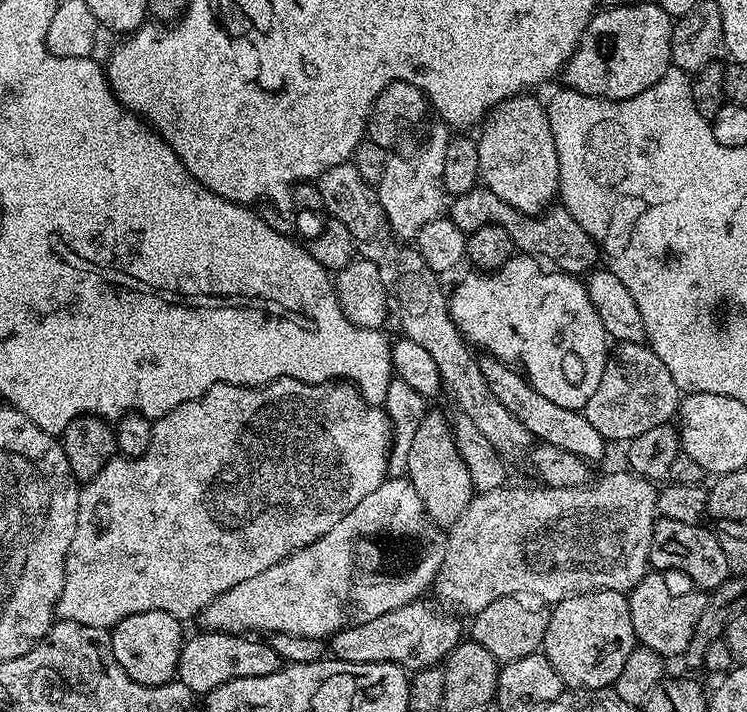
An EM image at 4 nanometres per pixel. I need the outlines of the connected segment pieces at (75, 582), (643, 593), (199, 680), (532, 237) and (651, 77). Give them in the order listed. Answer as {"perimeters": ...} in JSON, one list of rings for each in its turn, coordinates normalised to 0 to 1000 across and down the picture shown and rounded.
{"perimeters":[[[[379,528],[378,532],[360,539],[351,539],[345,545],[328,545],[325,539],[289,539],[265,560],[240,567],[237,573],[228,576],[221,584],[216,584],[213,590],[207,591],[201,610],[201,626],[195,626],[191,638],[175,643],[151,643],[126,673],[116,676],[108,684],[104,699],[104,739],[99,744],[99,761],[94,761],[94,772],[86,791],[86,822],[72,855],[74,864],[83,871],[110,874],[110,879],[126,879],[146,885],[154,882],[158,874],[163,874],[163,868],[169,868],[174,862],[190,862],[195,857],[217,857],[242,874],[250,874],[256,865],[257,869],[266,867],[268,861],[273,858],[273,853],[286,840],[292,840],[292,834],[319,823],[319,817],[329,817],[329,812],[340,812],[340,806],[351,806],[351,801],[361,801],[361,795],[367,795],[373,787],[382,787],[390,775],[408,770],[415,761],[431,756],[446,739],[452,739],[452,733],[458,728],[463,728],[463,722],[469,722],[469,716],[474,716],[474,711],[479,711],[479,705],[485,705],[485,699],[490,699],[490,694],[501,694],[501,688],[506,688],[506,683],[521,667],[521,640],[525,635],[525,621],[525,596],[519,587],[519,580],[513,572],[491,567],[474,539],[465,537],[411,539],[387,528]]],[[[869,806],[858,812],[841,837],[843,868],[849,874],[851,897],[861,909],[885,919],[894,919],[901,910],[906,919],[914,919],[924,907],[924,896],[929,896],[929,879],[934,879],[934,868],[940,868],[950,843],[937,829],[925,829],[917,837],[898,837],[889,827],[889,815],[890,810],[884,806]]],[[[268,885],[264,893],[253,892],[241,909],[241,923],[236,937],[240,959],[257,972],[277,975],[313,952],[351,952],[356,947],[375,942],[378,928],[359,906],[357,897],[339,896],[320,888],[280,888]]],[[[639,261],[631,264],[628,270],[618,271],[609,277],[604,287],[604,309],[608,317],[613,317],[617,324],[629,327],[640,323],[640,317],[652,315],[672,317],[672,323],[683,329],[687,344],[700,358],[719,361],[732,368],[740,378],[758,382],[763,388],[780,389],[799,375],[802,365],[798,364],[805,364],[803,344],[795,340],[795,334],[790,334],[790,329],[784,329],[784,323],[779,323],[774,312],[768,312],[766,302],[754,289],[732,292],[722,303],[705,303],[688,295],[688,289],[672,284],[667,272],[661,272],[655,264],[647,261]]],[[[859,3],[854,8],[810,10],[799,15],[798,21],[784,37],[779,53],[771,66],[771,74],[755,91],[752,112],[759,122],[786,135],[799,135],[807,140],[837,140],[859,132],[892,98],[900,94],[900,37],[902,28],[886,14],[882,4]]]]}

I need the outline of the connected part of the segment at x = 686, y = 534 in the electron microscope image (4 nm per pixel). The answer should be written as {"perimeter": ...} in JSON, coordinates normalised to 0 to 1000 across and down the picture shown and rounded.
{"perimeter":[[[902,728],[880,729],[870,756],[867,789],[880,805],[912,803],[922,809],[937,829],[959,826],[977,808],[972,778],[952,740],[908,733]]]}

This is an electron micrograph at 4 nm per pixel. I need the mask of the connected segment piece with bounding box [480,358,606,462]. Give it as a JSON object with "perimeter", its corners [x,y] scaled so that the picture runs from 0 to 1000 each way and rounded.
{"perimeter":[[[648,503],[643,506],[643,518],[648,535],[656,542],[667,565],[672,565],[672,570],[677,570],[677,576],[683,576],[683,581],[688,581],[688,587],[693,587],[693,593],[699,593],[719,619],[762,633],[786,649],[807,643],[810,615],[801,610],[801,604],[795,604],[795,598],[790,598],[780,577],[736,565],[736,559],[720,553],[720,548],[715,548],[715,542],[708,539],[684,510],[663,503]]]}

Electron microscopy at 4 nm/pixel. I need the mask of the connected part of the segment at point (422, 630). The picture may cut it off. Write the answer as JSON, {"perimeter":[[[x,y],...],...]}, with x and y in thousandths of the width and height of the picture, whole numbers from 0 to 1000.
{"perimeter":[[[560,841],[553,848],[533,851],[533,857],[506,862],[506,868],[495,868],[495,874],[450,888],[442,896],[443,920],[458,930],[475,933],[522,930],[542,941],[588,934],[617,903],[616,876],[604,858],[593,860],[578,848],[568,847],[566,841]]]}

